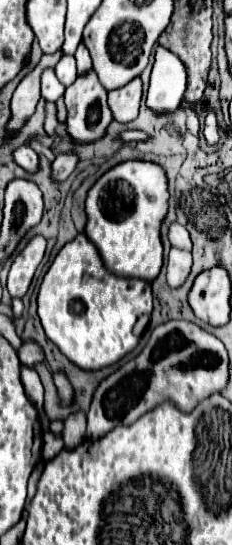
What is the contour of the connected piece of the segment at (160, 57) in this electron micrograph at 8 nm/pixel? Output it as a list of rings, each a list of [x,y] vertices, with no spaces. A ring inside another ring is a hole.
[[[157,47],[155,49],[155,61],[151,71],[151,85],[147,93],[147,105],[157,113],[169,113],[175,111],[181,105],[185,85],[187,85],[187,73],[169,49]]]

